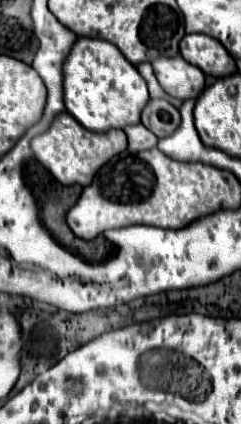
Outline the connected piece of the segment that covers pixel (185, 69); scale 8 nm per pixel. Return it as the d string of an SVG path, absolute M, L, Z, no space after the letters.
M181 55L153 59L151 65L157 75L157 81L171 97L177 97L181 101L199 97L201 89L205 87L203 71L199 71L199 67L187 63Z

